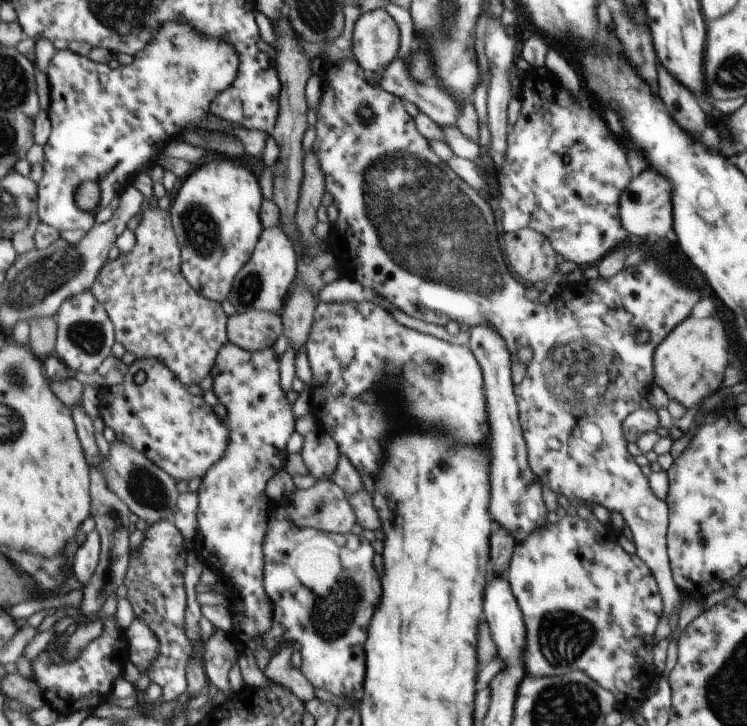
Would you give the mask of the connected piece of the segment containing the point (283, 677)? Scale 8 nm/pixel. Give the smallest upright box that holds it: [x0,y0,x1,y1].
[265,645,314,702]

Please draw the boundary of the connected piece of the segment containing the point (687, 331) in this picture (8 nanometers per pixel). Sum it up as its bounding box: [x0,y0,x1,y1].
[652,315,727,409]

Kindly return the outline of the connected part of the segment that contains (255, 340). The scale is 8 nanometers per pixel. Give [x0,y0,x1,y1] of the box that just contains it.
[228,310,282,351]

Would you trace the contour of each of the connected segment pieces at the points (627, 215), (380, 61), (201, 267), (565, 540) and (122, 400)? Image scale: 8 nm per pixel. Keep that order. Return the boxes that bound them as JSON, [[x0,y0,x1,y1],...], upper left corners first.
[[619,170,671,240],[351,8,399,73],[170,158,262,303],[505,512,661,710],[98,358,229,483]]

